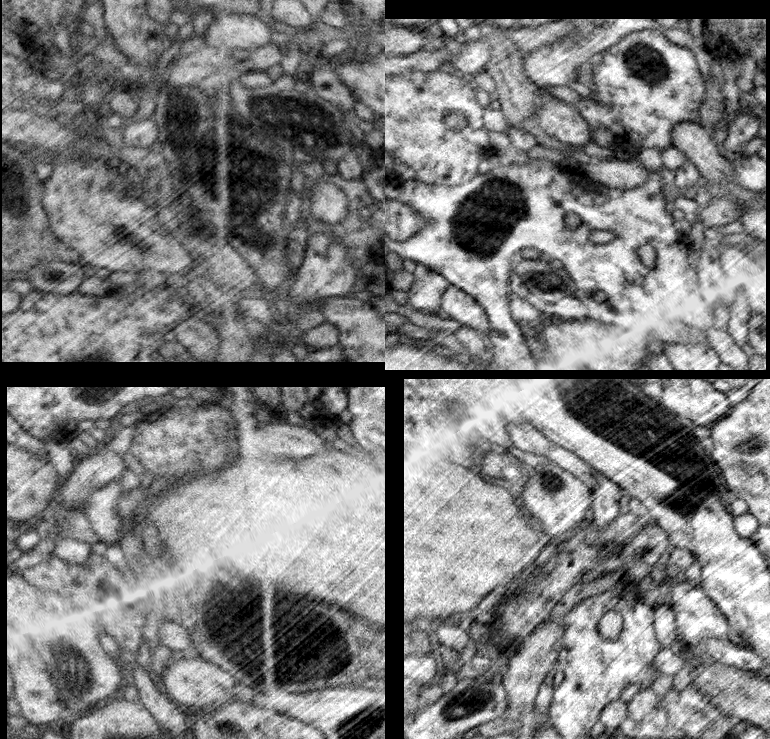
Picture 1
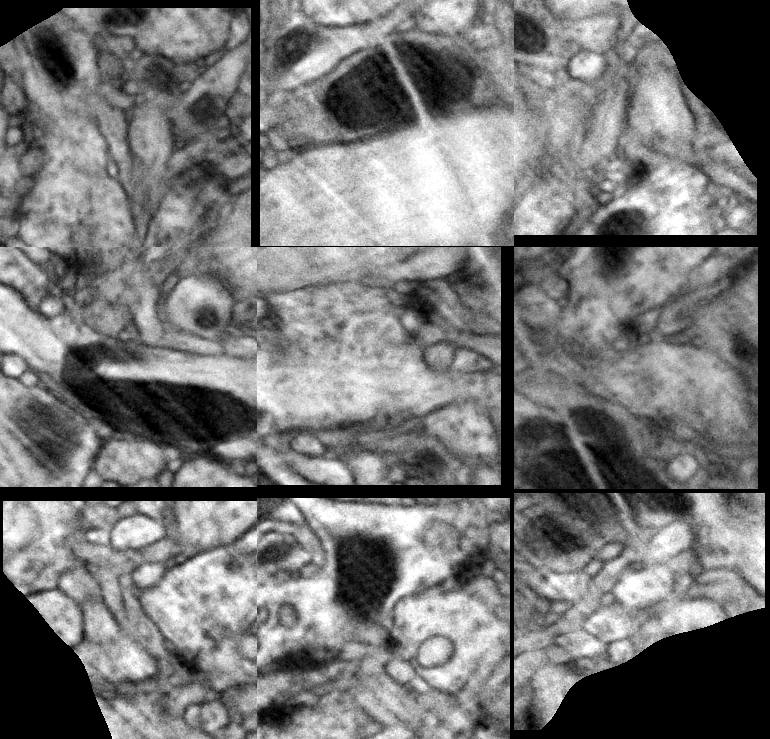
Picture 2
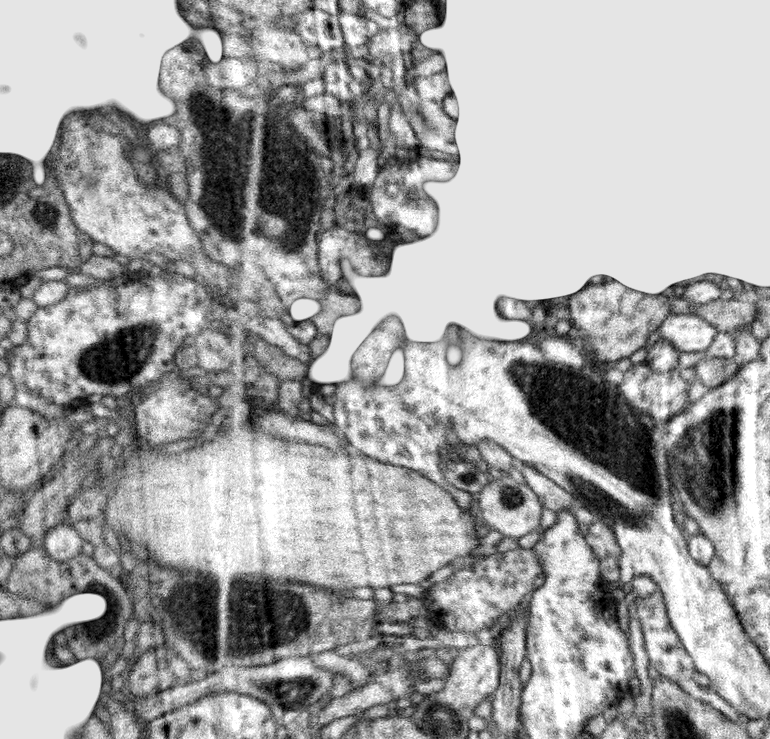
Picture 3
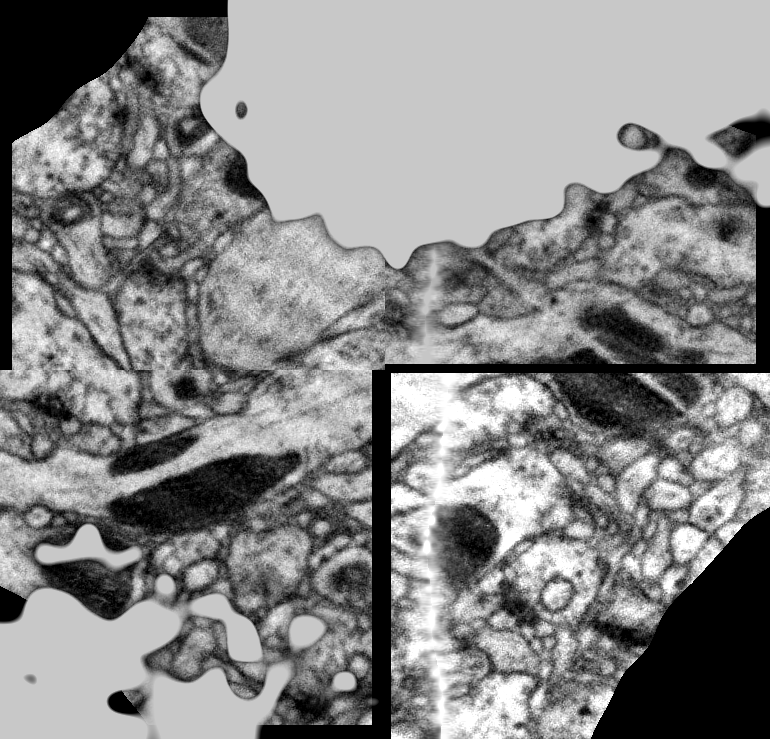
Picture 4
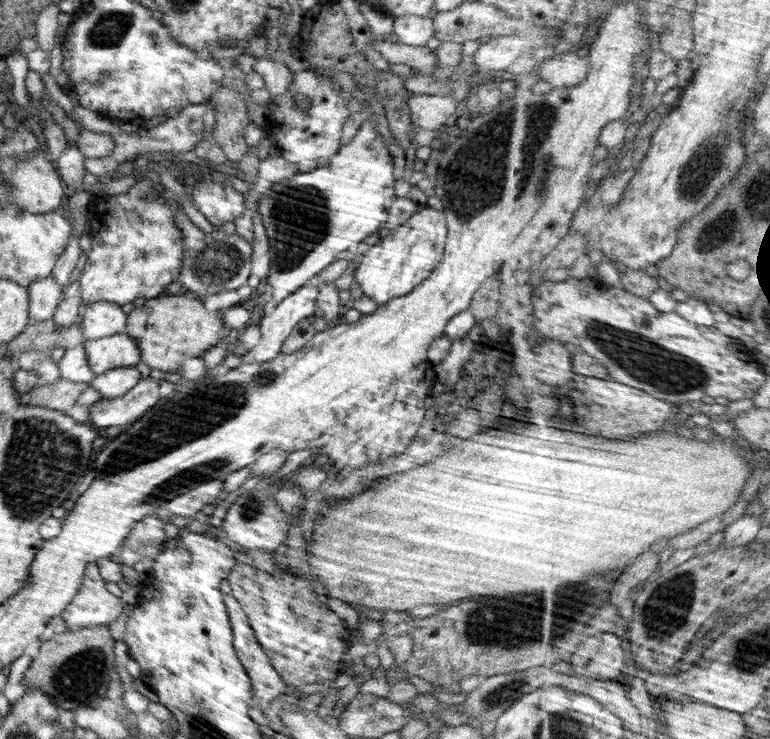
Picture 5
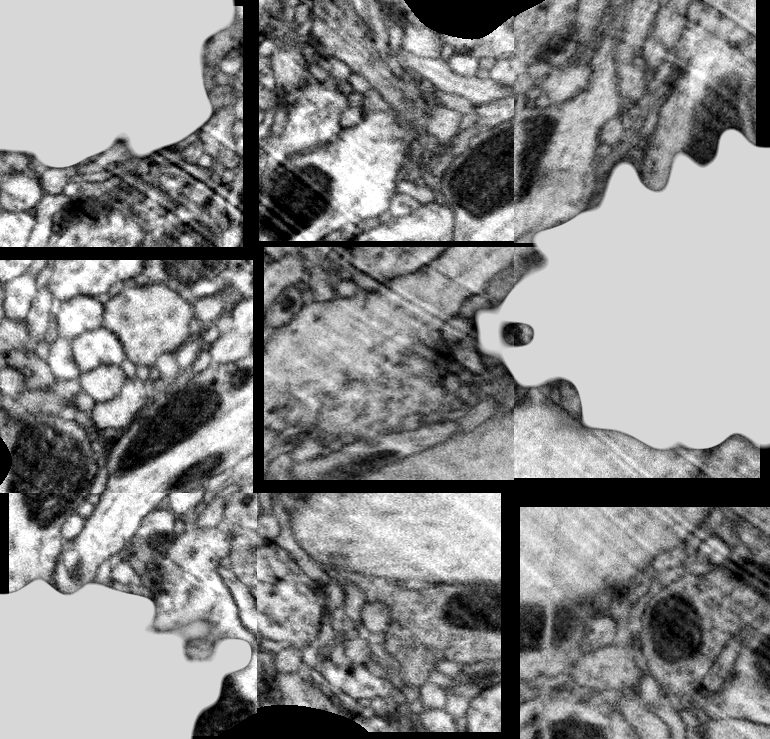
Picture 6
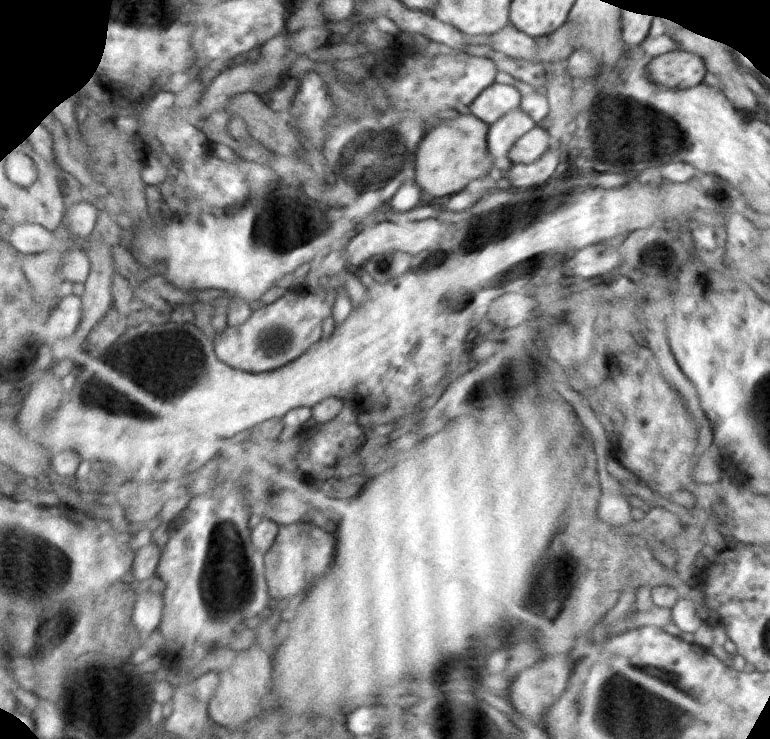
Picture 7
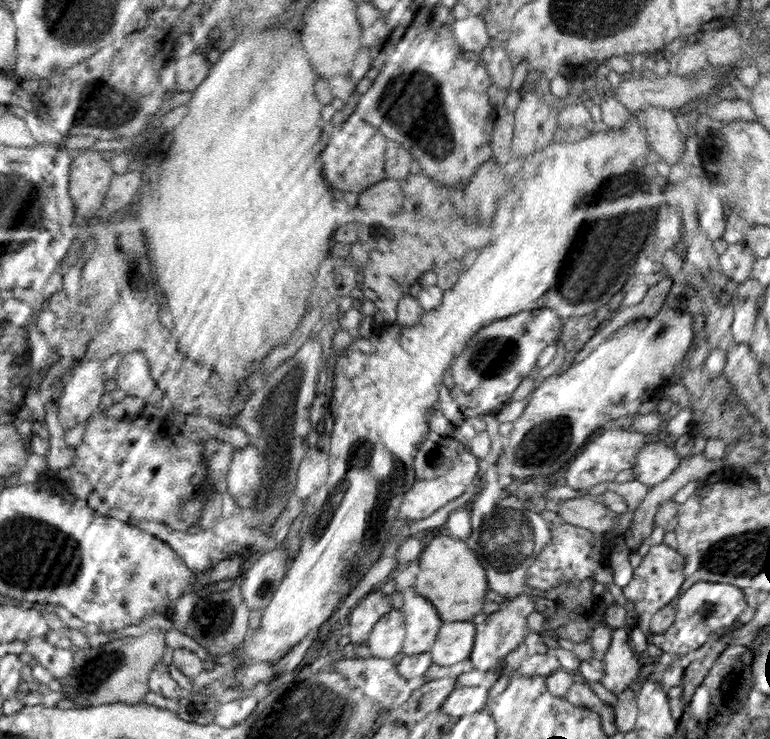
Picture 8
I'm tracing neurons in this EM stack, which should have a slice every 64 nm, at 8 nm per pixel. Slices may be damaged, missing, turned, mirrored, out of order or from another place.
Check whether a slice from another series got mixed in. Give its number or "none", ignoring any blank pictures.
none

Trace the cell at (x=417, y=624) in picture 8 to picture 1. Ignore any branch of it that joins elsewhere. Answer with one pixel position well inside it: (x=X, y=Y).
(x=699, y=360)

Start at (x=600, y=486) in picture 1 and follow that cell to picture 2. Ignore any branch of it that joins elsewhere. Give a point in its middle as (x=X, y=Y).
(x=72, y=190)

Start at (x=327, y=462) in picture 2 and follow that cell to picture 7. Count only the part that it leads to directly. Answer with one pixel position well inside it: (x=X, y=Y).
(x=414, y=237)

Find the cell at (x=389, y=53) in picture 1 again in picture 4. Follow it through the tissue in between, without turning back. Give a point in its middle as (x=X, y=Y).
(x=655, y=558)

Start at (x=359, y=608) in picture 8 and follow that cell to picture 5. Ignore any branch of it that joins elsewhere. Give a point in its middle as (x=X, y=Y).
(x=108, y=412)

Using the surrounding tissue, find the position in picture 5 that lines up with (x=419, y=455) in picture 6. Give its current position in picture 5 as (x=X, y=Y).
(x=399, y=478)

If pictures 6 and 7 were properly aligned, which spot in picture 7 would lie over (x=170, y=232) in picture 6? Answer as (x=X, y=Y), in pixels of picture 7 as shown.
(x=367, y=137)

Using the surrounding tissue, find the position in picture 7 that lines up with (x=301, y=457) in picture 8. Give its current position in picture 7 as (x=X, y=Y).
(x=514, y=328)

